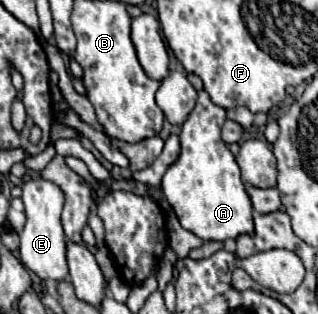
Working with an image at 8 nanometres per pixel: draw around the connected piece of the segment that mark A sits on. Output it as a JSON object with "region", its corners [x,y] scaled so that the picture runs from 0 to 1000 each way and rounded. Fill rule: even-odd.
{"region":[[[626,290],[613,347],[569,398],[569,487],[525,532],[506,608],[544,659],[575,729],[613,742],[645,768],[739,761],[764,742],[796,742],[796,653],[752,564],[752,532],[733,487],[695,443],[708,347],[676,334],[645,290]]]}

